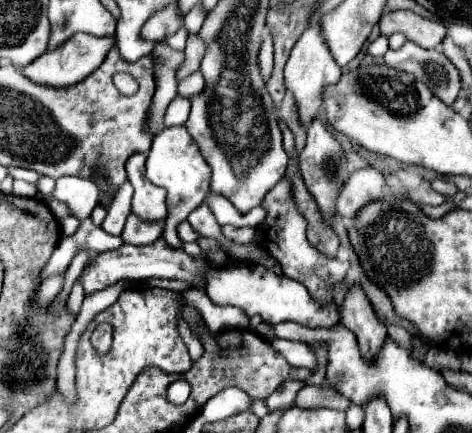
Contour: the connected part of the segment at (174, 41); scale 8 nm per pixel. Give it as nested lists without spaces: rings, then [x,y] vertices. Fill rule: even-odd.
[[[181,28],[174,35],[166,38],[163,42],[174,50],[183,51],[186,46],[187,37],[187,30],[185,28]]]

